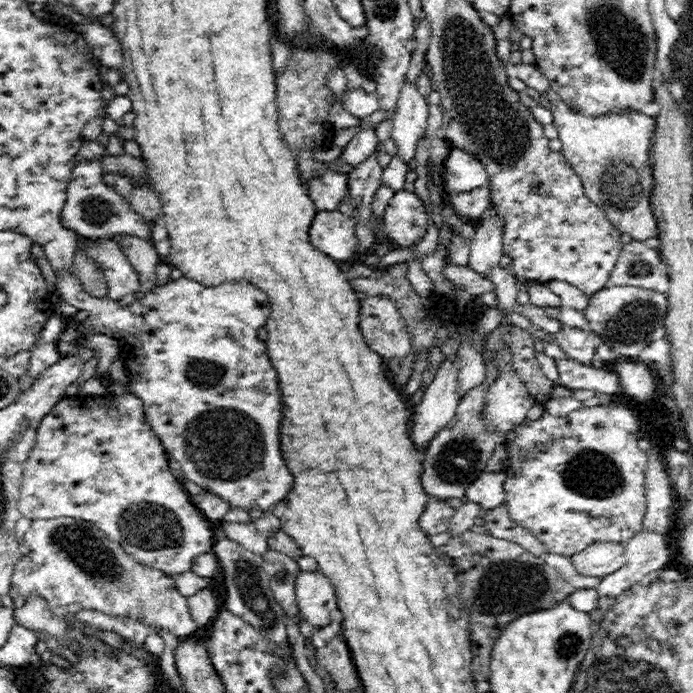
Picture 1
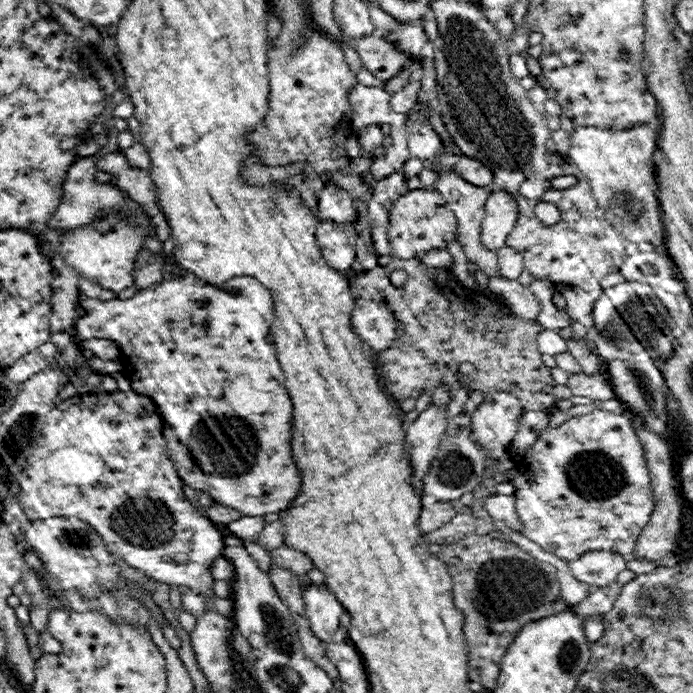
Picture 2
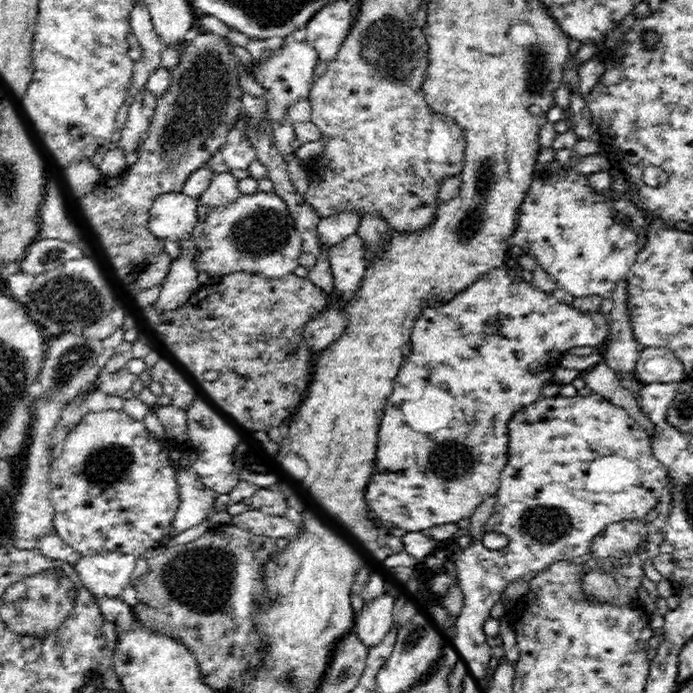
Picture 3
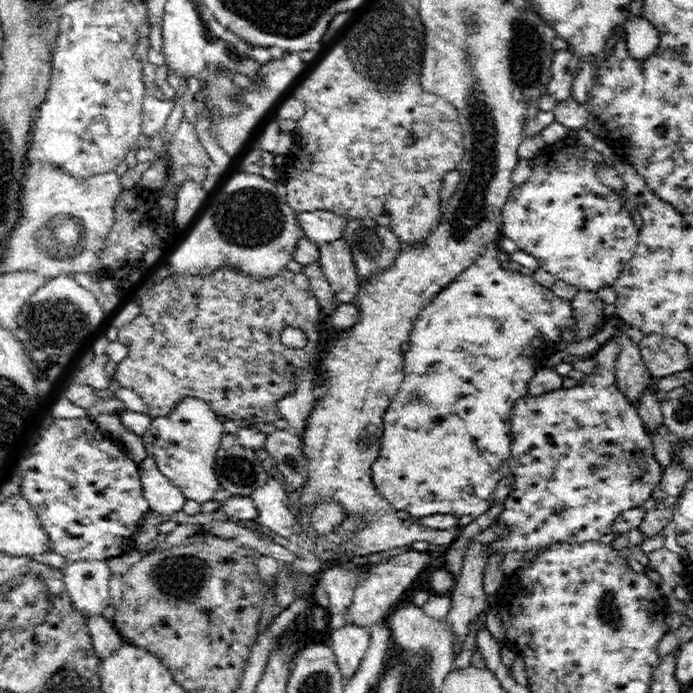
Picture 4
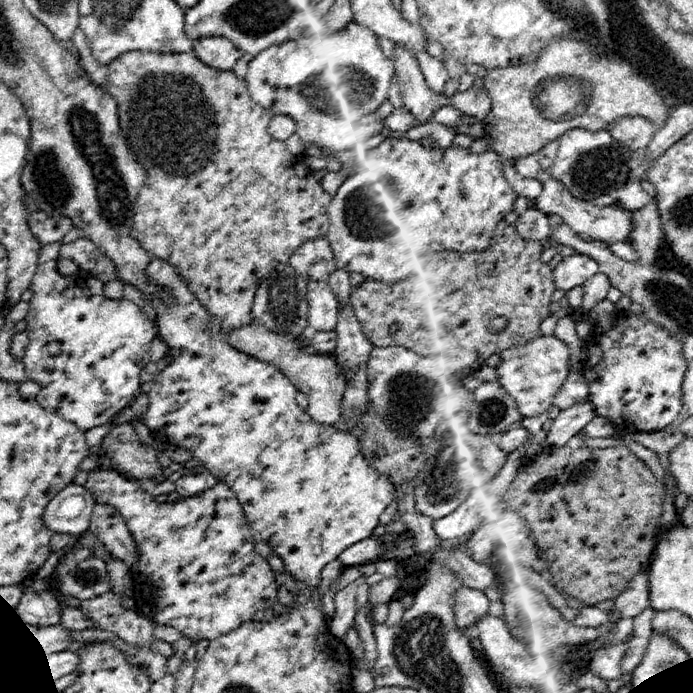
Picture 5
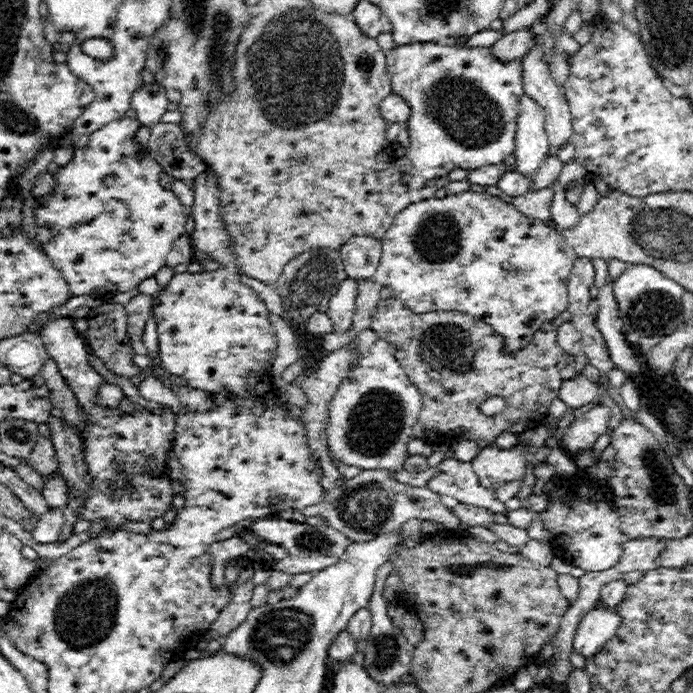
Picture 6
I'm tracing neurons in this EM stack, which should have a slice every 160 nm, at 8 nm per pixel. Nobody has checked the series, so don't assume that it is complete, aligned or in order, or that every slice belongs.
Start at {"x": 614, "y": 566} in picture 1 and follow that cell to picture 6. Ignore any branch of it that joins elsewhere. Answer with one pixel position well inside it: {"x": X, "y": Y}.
{"x": 600, "y": 624}

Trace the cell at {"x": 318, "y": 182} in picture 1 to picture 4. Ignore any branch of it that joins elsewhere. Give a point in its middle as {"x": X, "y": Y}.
{"x": 321, "y": 227}

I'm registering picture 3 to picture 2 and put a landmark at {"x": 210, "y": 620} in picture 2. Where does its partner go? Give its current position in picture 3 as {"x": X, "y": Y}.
{"x": 473, "y": 627}

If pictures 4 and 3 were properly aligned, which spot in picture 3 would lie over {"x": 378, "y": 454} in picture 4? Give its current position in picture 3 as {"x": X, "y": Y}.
{"x": 365, "y": 472}

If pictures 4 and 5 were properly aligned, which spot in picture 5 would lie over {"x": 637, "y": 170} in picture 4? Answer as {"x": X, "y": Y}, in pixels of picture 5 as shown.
{"x": 5, "y": 339}

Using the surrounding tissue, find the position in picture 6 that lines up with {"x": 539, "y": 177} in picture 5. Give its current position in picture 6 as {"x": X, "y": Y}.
{"x": 595, "y": 292}

